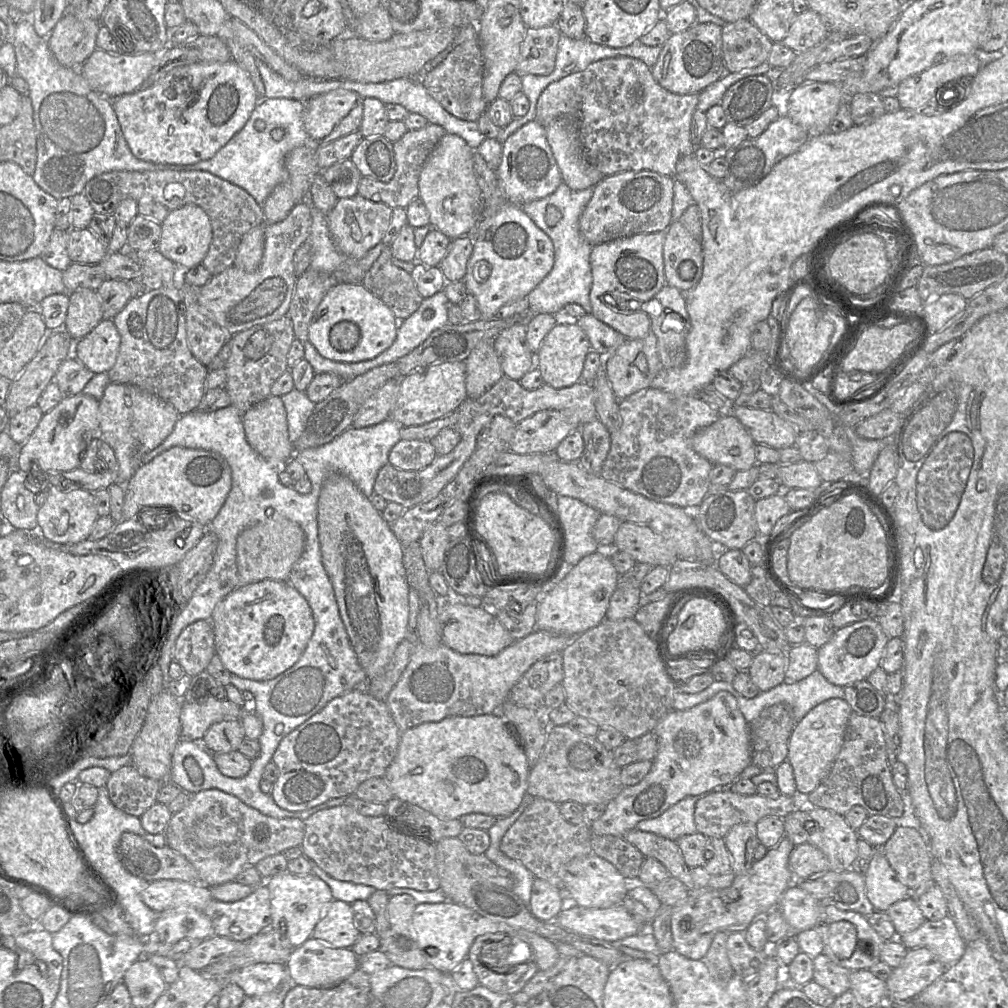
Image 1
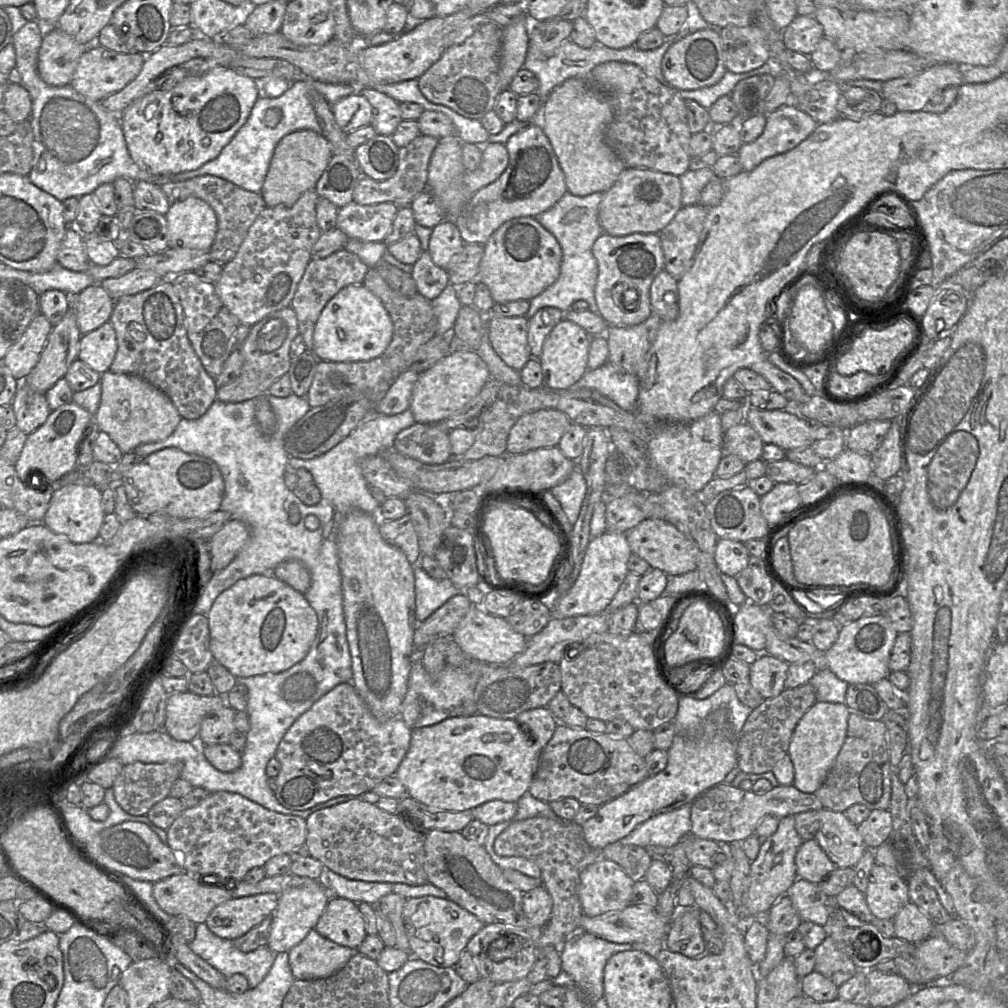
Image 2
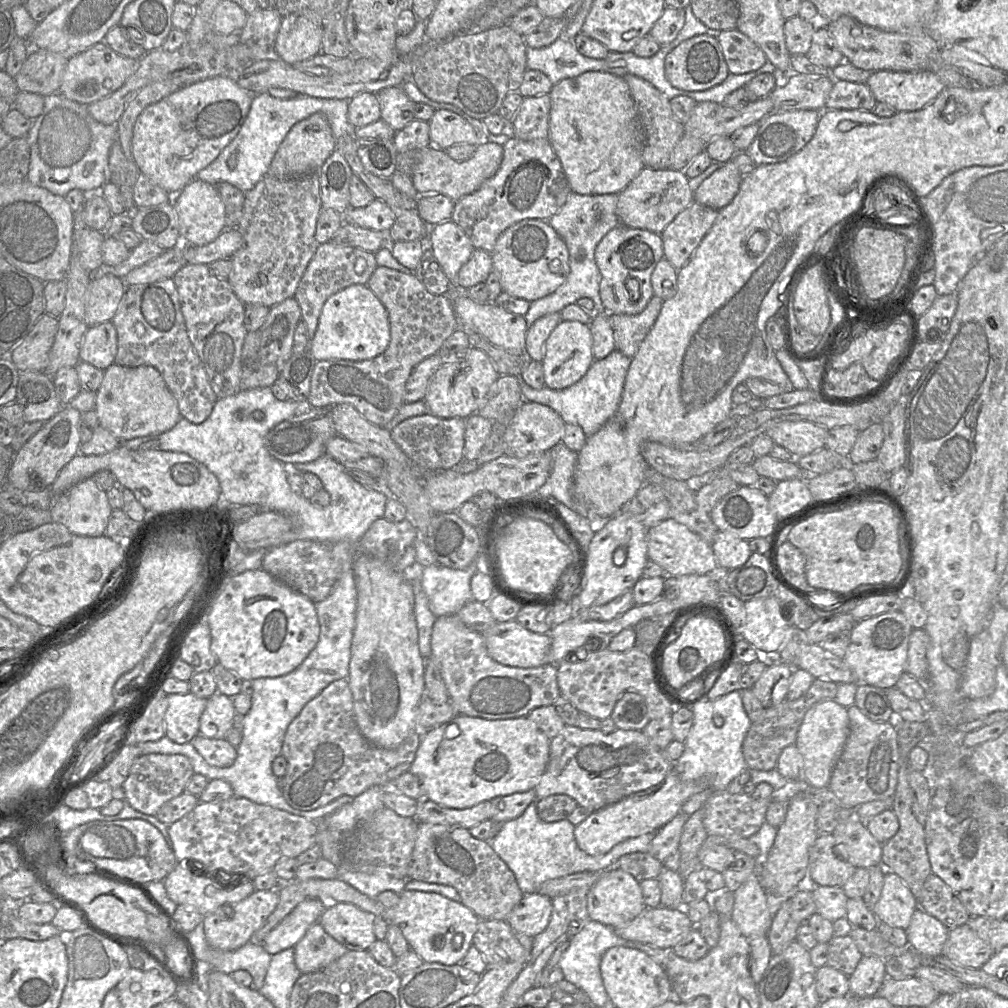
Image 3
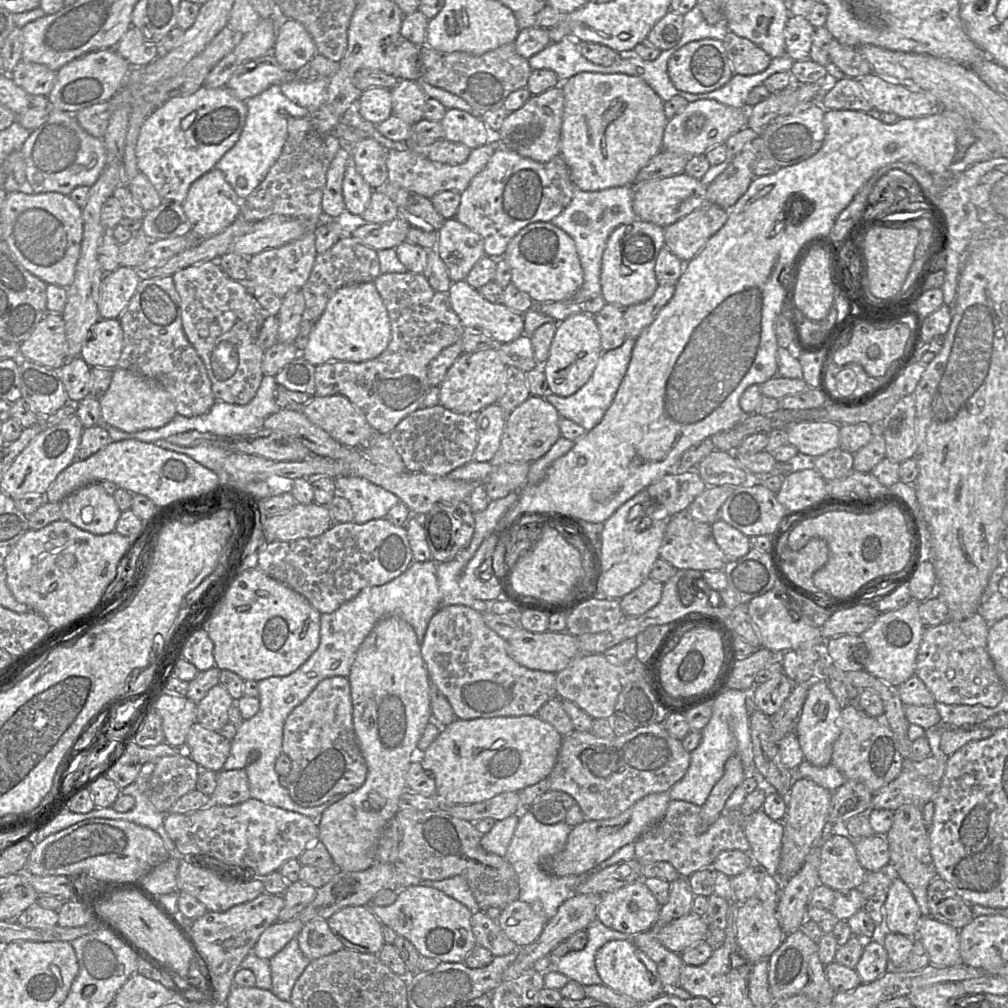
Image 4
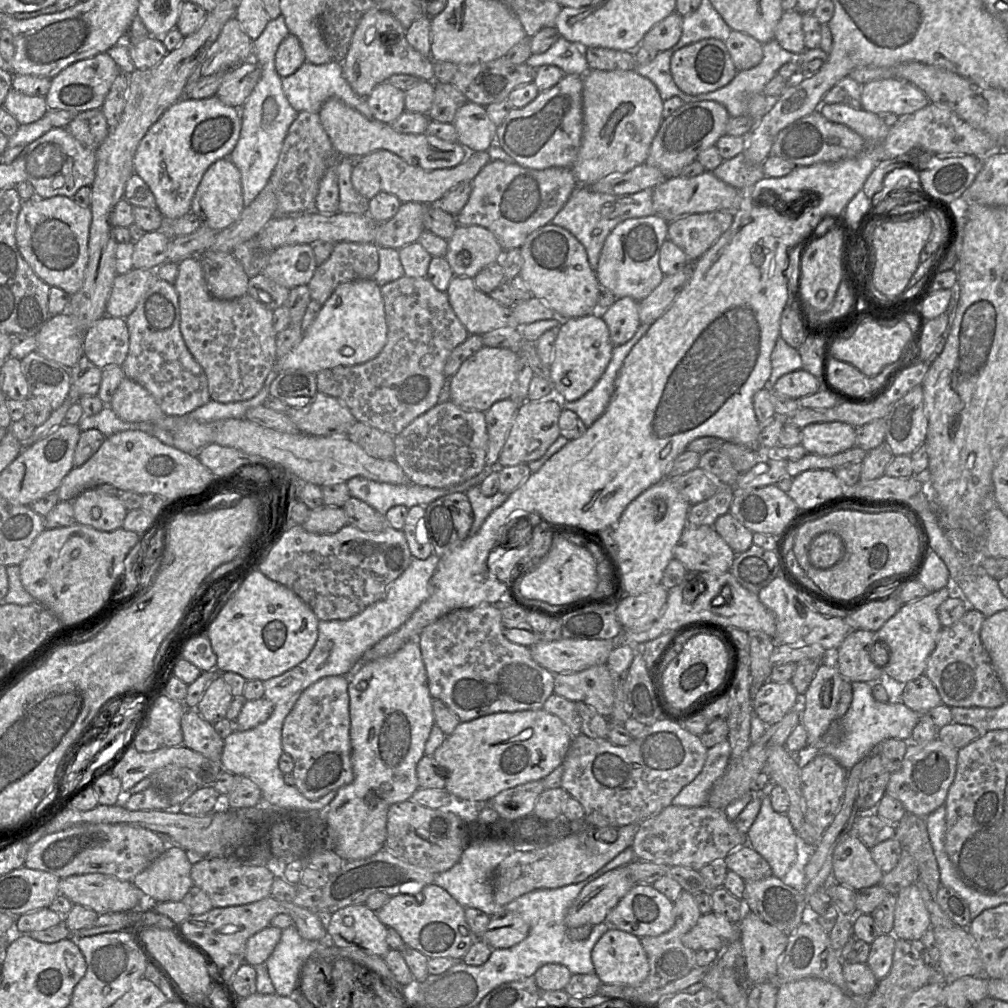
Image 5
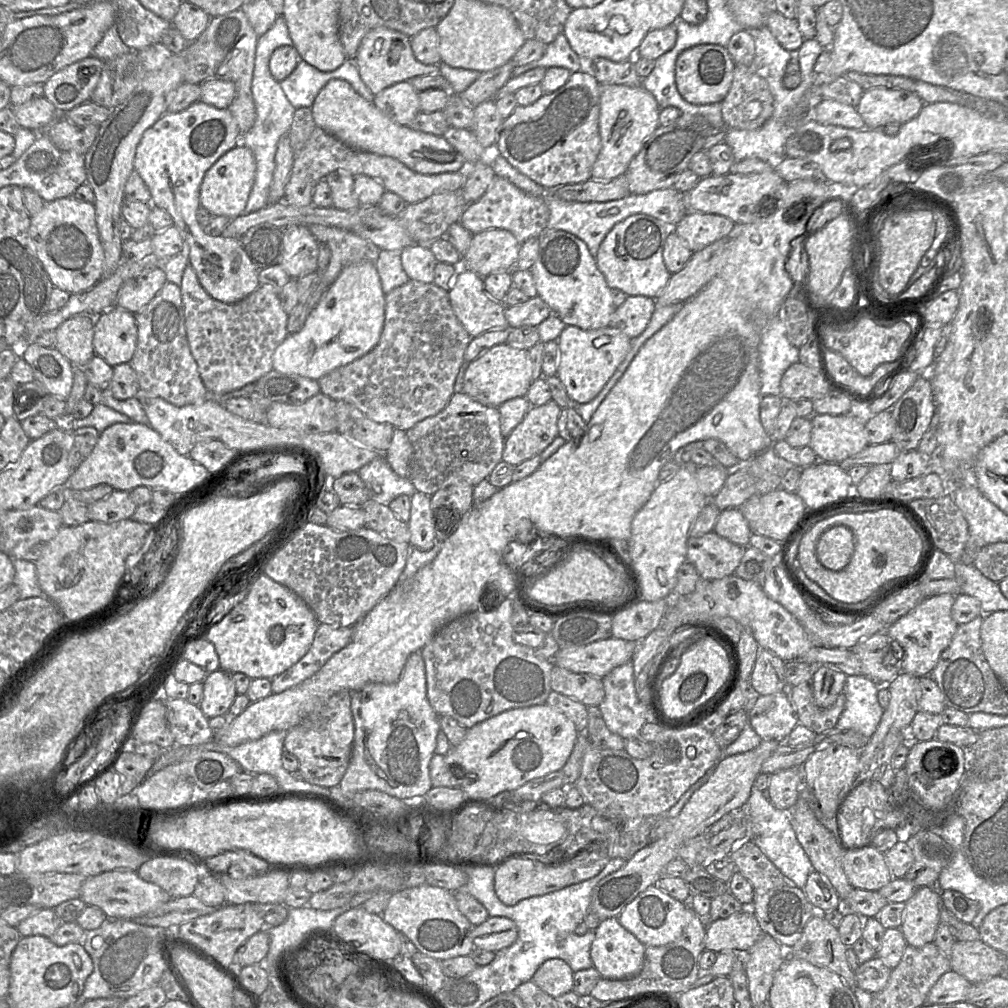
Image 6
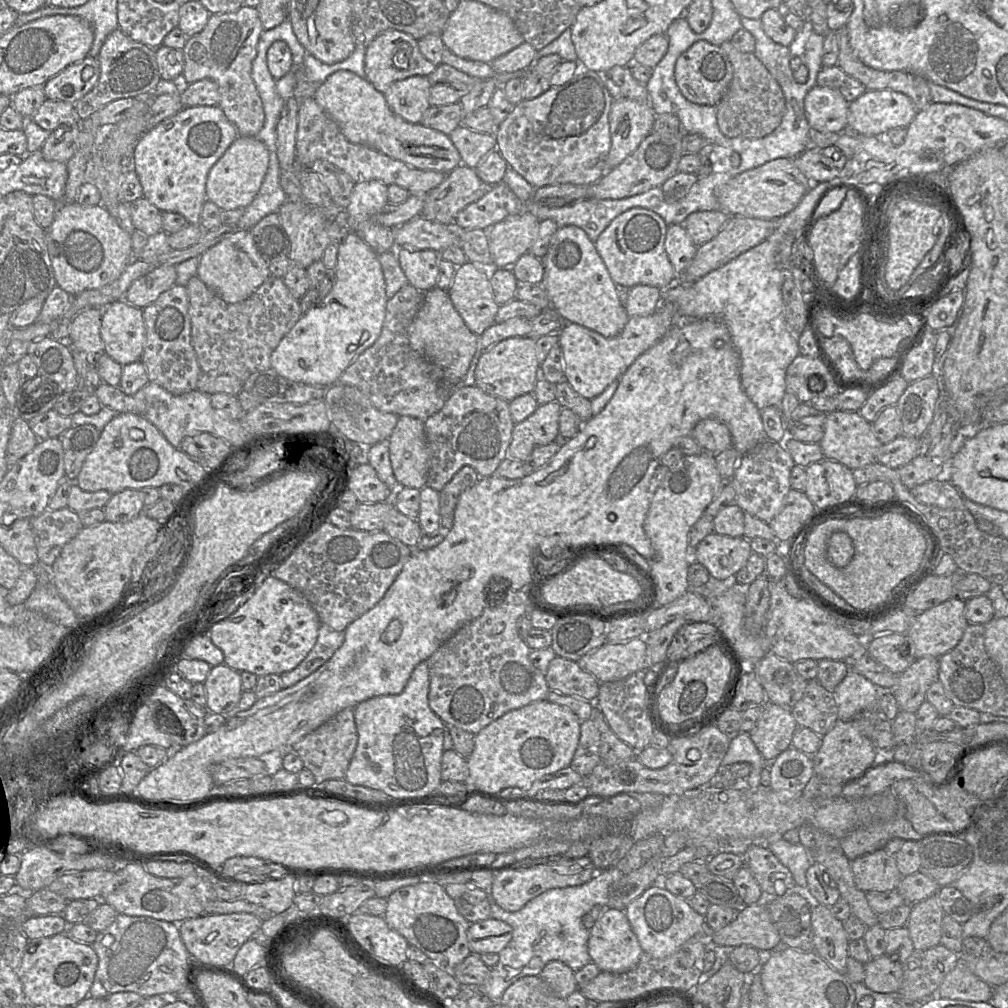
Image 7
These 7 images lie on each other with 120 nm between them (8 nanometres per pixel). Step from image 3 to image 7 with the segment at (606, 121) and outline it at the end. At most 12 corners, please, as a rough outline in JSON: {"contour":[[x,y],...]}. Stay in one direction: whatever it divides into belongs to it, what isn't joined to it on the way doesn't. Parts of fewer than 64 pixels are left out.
{"contour":[[614,100],[607,171],[653,132],[649,102]]}

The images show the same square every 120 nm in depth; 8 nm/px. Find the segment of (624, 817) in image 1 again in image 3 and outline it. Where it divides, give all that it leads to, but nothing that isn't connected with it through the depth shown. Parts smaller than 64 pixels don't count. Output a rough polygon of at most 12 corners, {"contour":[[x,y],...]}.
{"contour":[[708,779],[661,783],[592,812],[575,826],[598,856],[656,832]]}

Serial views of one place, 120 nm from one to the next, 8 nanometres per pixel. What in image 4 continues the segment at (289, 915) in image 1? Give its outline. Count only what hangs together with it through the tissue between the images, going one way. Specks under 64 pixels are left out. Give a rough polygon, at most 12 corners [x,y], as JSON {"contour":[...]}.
{"contour":[[297,919],[266,928],[252,949],[270,959],[303,928]]}

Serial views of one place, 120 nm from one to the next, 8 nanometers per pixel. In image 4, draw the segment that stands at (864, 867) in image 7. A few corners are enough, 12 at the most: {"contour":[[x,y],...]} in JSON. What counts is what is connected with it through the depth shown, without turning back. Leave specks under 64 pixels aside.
{"contour":[[834,833],[822,843],[821,885],[858,889],[867,873],[854,840]]}

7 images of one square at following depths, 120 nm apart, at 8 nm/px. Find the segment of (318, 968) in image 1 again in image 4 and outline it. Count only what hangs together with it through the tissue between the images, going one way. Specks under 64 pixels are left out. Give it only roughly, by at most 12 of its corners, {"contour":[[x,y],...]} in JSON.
{"contour":[[325,919],[305,923],[296,937],[310,960],[344,948]]}

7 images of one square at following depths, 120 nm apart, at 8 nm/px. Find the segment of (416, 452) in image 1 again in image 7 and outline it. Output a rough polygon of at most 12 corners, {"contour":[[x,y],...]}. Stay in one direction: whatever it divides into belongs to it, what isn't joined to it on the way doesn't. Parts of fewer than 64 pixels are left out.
{"contour":[[454,388],[424,422],[426,486],[467,465],[493,475],[508,455],[508,401]]}

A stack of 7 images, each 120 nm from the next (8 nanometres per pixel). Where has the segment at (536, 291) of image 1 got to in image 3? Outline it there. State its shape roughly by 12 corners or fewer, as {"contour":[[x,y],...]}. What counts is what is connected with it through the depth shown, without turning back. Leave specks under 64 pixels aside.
{"contour":[[571,191],[547,220],[568,248],[570,271],[531,302],[528,326],[580,298],[605,311],[595,250],[620,225],[618,194]]}

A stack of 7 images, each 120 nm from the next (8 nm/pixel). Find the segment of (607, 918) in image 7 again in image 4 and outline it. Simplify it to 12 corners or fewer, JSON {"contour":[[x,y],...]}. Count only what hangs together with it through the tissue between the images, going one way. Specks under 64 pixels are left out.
{"contour":[[628,940],[596,952],[604,985],[638,1003],[664,994],[656,963]]}

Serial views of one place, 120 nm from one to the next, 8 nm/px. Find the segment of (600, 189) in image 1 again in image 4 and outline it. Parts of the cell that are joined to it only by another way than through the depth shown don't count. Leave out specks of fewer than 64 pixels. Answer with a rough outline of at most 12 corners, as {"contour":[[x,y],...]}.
{"contour":[[685,173],[635,182],[637,219],[663,229],[707,203]]}

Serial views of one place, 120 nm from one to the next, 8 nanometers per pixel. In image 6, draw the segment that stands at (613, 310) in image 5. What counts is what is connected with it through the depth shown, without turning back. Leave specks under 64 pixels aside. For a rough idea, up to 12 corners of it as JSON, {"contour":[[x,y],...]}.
{"contour":[[629,295],[610,326],[631,339],[646,329],[654,298]]}

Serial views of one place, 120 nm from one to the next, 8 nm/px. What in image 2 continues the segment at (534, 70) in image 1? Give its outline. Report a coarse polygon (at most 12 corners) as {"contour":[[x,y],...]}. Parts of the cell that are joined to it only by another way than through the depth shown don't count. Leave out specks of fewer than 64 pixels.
{"contour":[[572,21],[531,22],[526,57],[545,60],[570,39]]}

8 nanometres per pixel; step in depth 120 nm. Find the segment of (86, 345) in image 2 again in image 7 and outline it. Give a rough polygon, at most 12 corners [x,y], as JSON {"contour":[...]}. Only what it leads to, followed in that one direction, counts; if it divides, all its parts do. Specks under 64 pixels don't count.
{"contour":[[125,300],[102,309],[104,351],[121,366],[140,361],[143,309]]}

